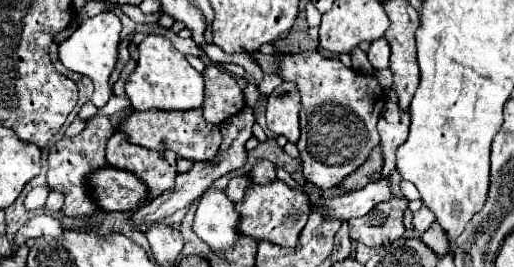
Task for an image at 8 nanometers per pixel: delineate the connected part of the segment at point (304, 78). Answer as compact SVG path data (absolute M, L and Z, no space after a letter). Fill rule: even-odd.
M318 51L296 53L296 55L282 55L282 73L284 81L294 81L300 87L302 95L302 111L300 111L300 141L298 151L302 159L304 177L320 189L330 189L338 185L344 177L354 173L370 155L370 151L380 143L380 135L376 131L376 121L384 107L384 91L378 85L376 77L358 73L348 69L340 63L340 59L326 59L320 57Z

